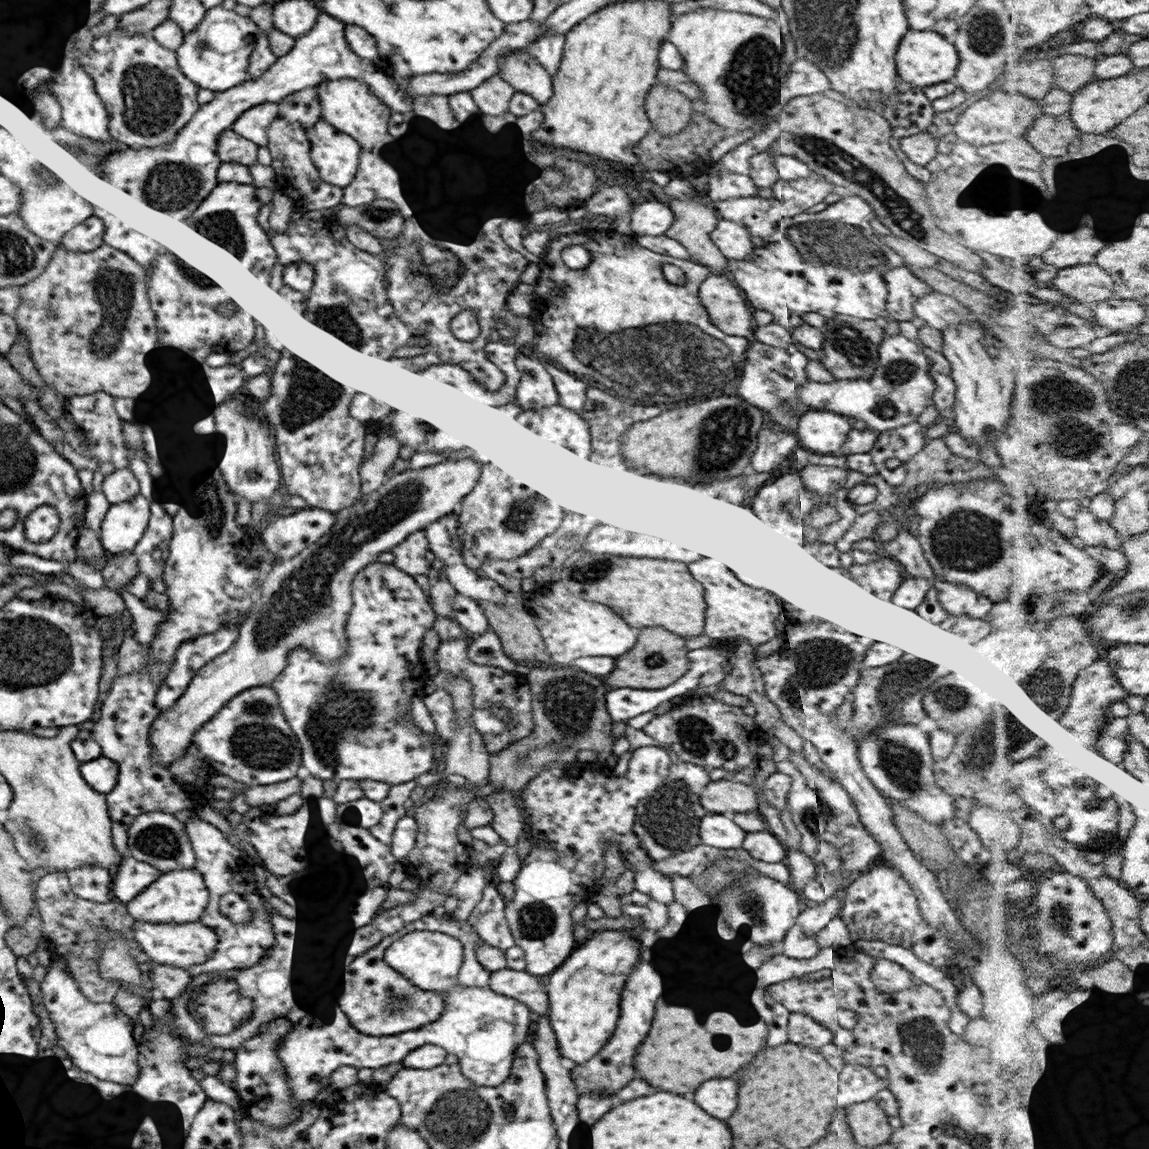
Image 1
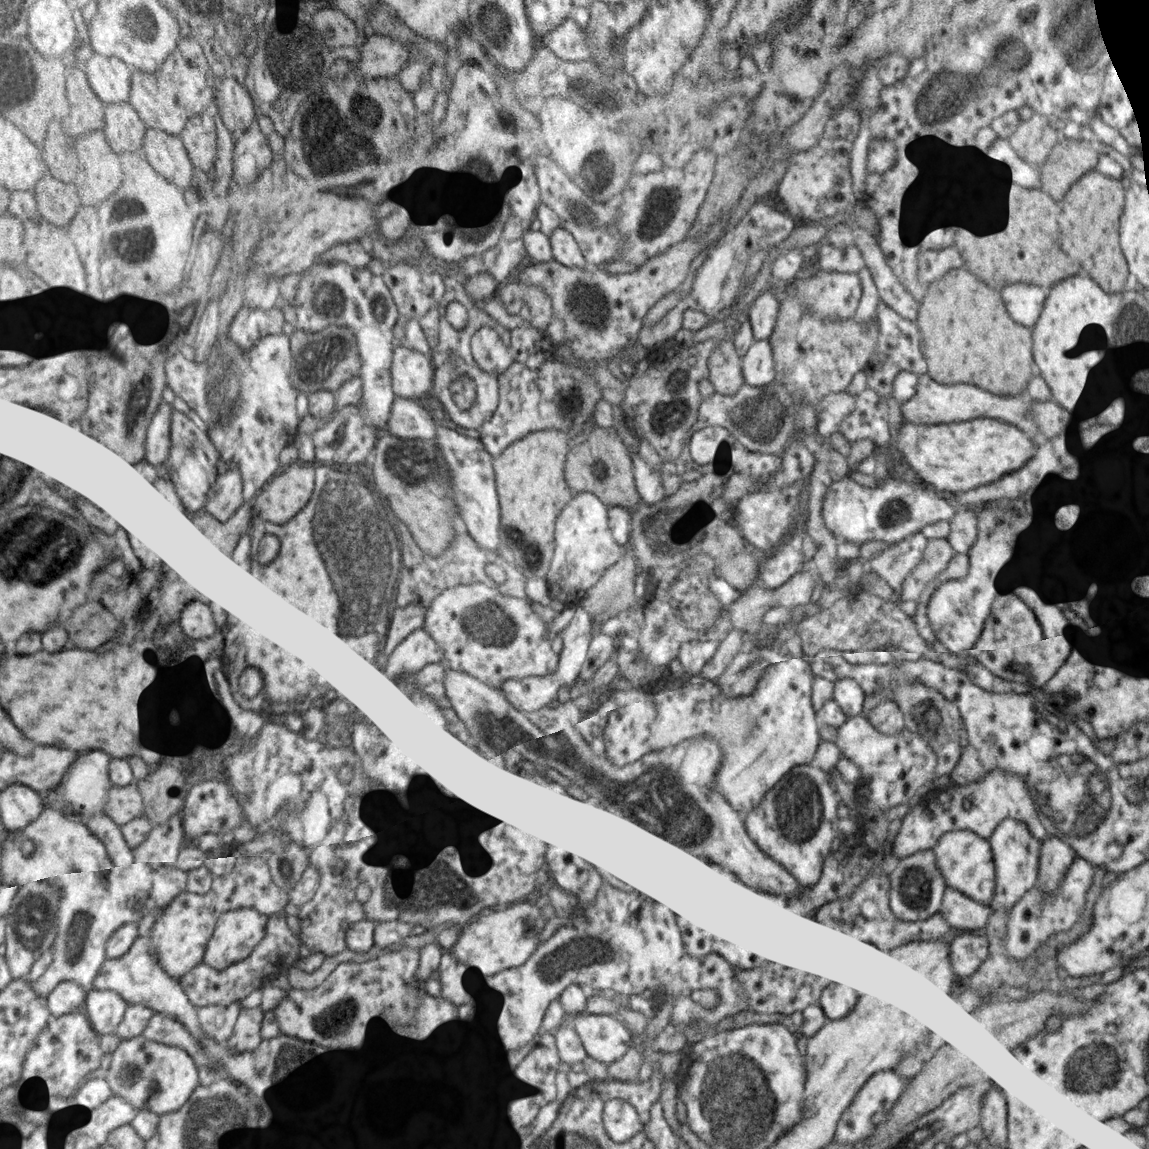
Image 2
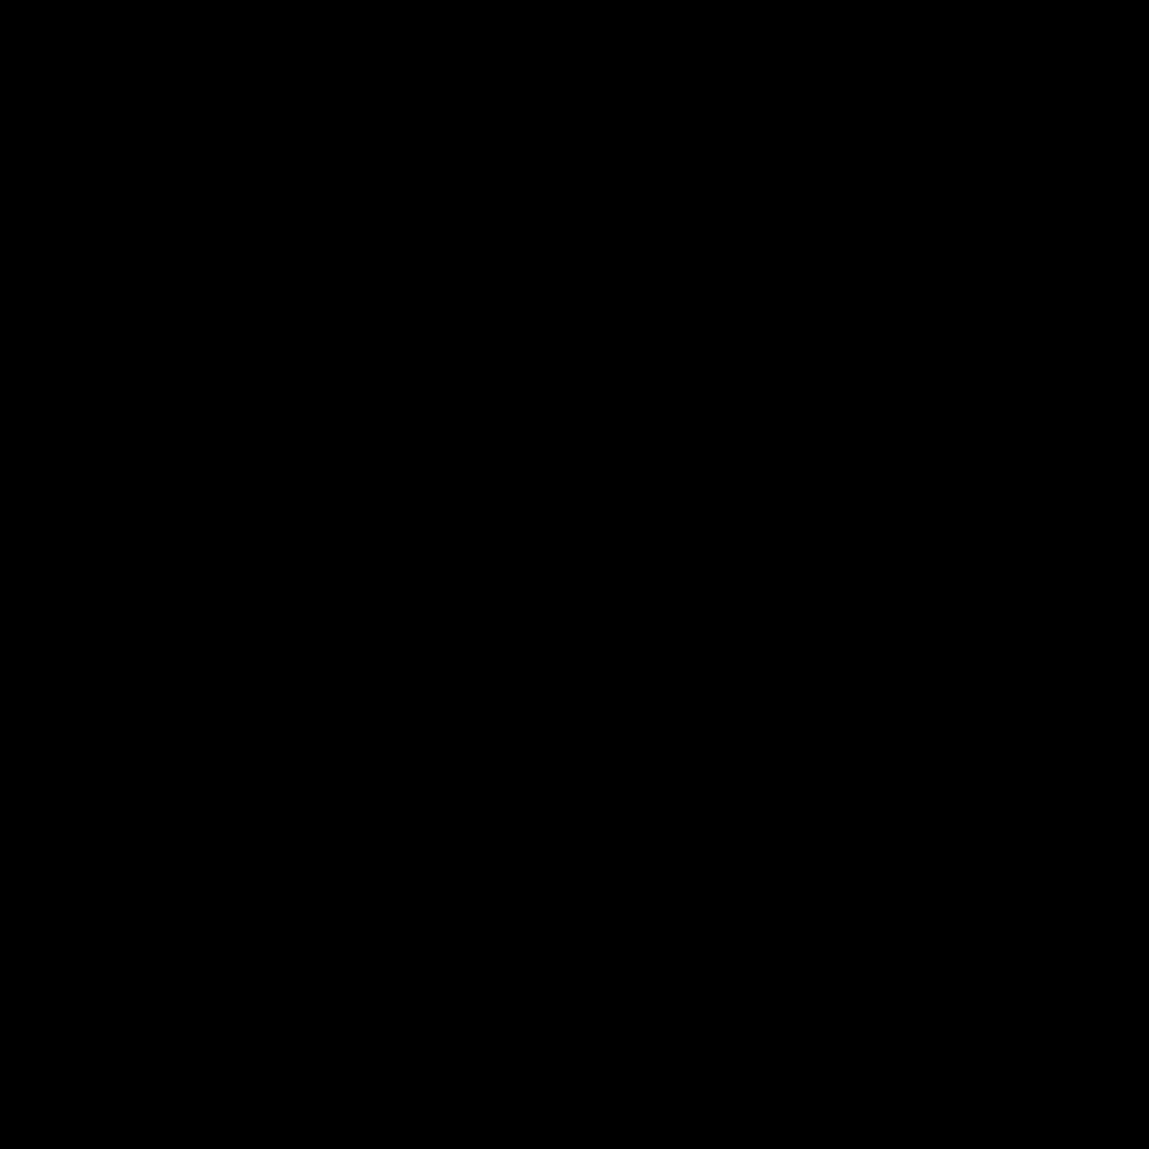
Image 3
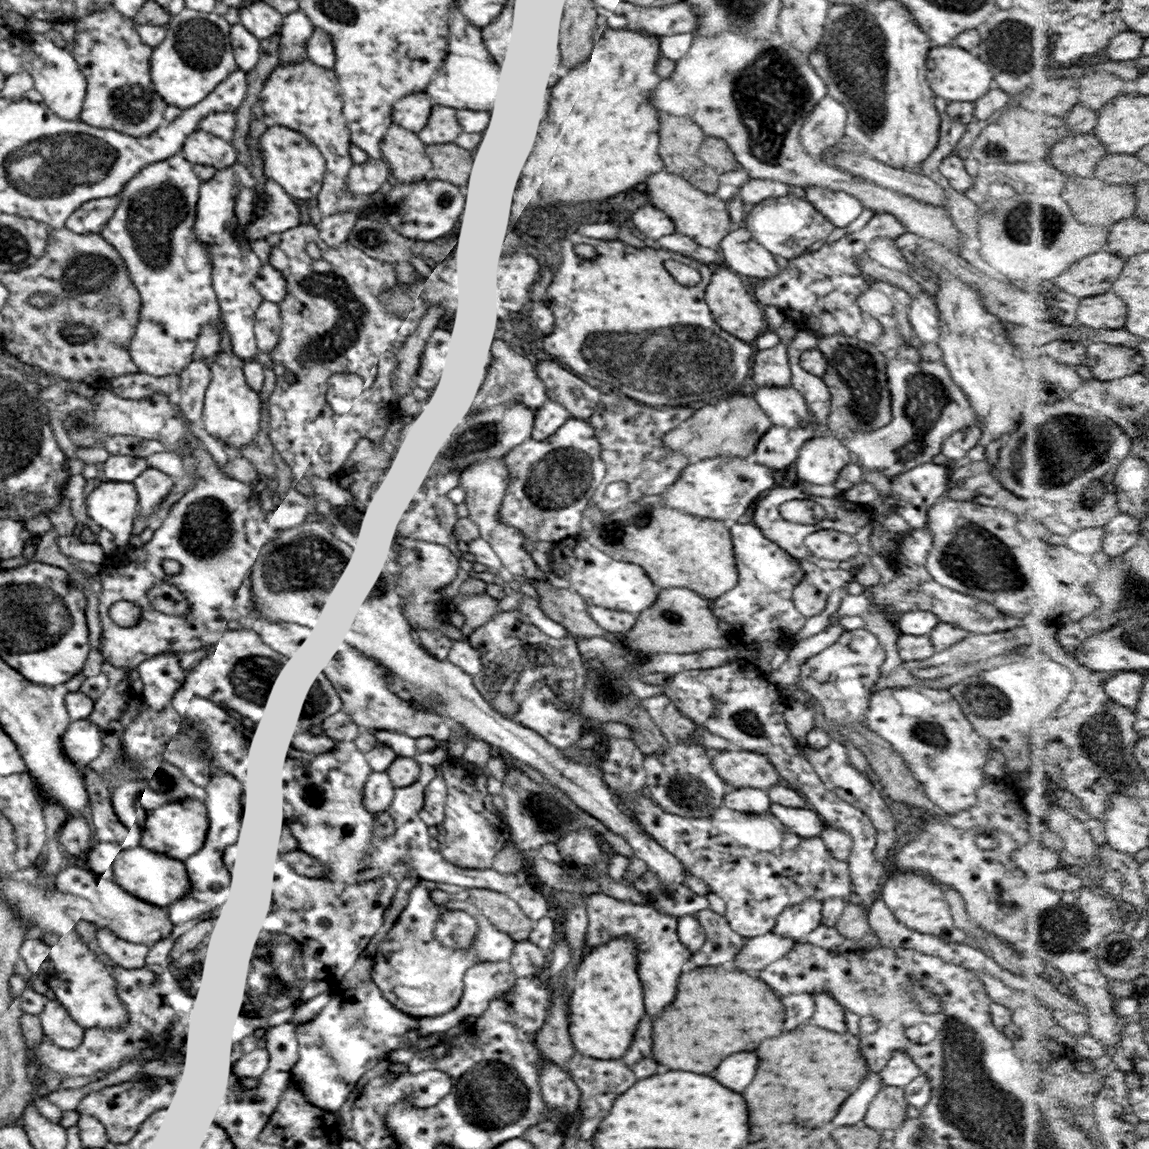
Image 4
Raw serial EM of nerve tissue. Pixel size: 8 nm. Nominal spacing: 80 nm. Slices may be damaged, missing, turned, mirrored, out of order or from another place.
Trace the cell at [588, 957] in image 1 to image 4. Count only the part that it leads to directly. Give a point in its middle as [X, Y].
[606, 997]

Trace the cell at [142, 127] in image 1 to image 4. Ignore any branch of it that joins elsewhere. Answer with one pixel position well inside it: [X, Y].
[119, 96]

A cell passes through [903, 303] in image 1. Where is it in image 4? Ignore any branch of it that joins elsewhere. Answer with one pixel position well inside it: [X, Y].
[888, 305]

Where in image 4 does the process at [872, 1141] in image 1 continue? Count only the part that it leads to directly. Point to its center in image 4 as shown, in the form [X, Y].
[887, 1110]

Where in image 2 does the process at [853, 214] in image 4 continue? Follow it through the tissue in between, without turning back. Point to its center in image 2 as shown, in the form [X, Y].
[157, 447]

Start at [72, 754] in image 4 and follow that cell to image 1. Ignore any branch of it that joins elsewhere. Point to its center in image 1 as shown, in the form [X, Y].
[101, 774]

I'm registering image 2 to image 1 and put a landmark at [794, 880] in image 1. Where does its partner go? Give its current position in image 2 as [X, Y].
[789, 282]

